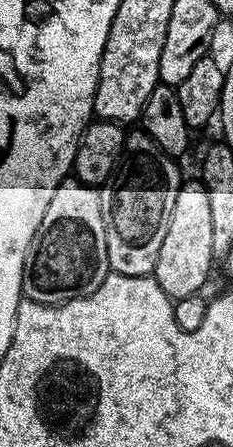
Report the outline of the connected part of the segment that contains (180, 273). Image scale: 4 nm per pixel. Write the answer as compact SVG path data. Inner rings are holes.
M185 181L181 185L178 197L174 199L174 208L170 208L170 224L166 224L166 236L162 239L162 248L158 248L158 260L154 277L170 299L185 298L201 293L208 282L208 273L212 270L214 259L212 245L214 239L210 233L210 196L203 181Z

